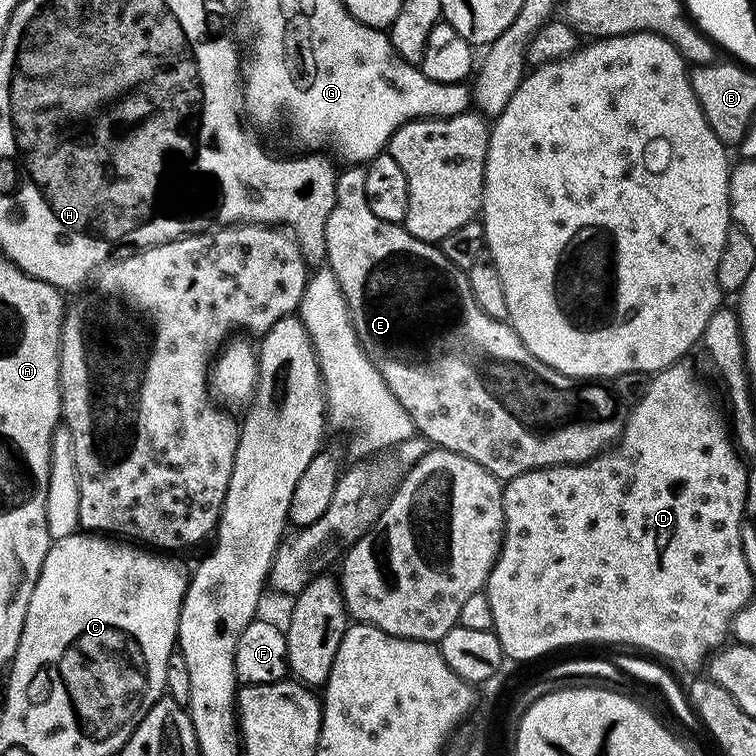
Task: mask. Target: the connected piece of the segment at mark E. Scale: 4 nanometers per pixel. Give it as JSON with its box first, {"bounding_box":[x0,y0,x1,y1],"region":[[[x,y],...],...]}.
{"bounding_box":[326,166,626,482],"region":[[[348,166],[337,175],[334,210],[330,210],[330,218],[326,218],[326,267],[334,274],[346,298],[348,313],[358,334],[361,350],[370,358],[370,362],[374,362],[386,386],[390,386],[390,394],[394,394],[394,398],[398,398],[398,402],[406,406],[406,414],[414,418],[417,433],[423,436],[429,445],[445,448],[454,454],[462,454],[478,462],[478,466],[494,474],[497,480],[507,482],[518,478],[518,474],[526,474],[530,470],[553,468],[559,464],[587,464],[601,452],[607,452],[619,440],[620,432],[624,429],[626,408],[617,400],[615,391],[609,385],[608,388],[604,385],[607,383],[597,382],[592,378],[580,378],[574,382],[573,377],[562,374],[546,366],[538,358],[534,358],[534,354],[526,350],[522,338],[518,338],[511,323],[490,318],[490,314],[486,314],[486,310],[478,306],[470,290],[468,273],[465,269],[454,266],[454,262],[450,262],[450,258],[446,258],[446,254],[442,254],[442,250],[436,244],[428,244],[422,238],[414,238],[414,234],[407,232],[403,224],[382,222],[382,218],[378,218],[378,214],[370,210],[370,202],[366,202],[366,167],[364,166]]]}

